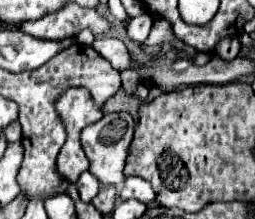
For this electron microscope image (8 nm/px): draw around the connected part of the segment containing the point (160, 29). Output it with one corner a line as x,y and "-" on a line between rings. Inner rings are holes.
158,20
158,22
152,26
152,30
150,30
150,34
144,44
147,46
156,46
156,44
162,44
162,42
170,42
172,46
182,48
188,56
194,56
194,54
196,54
194,48
190,48
190,46
186,46
184,42
176,40
176,36
174,36
174,32
172,32
172,28
170,28
170,24
168,24
166,20

